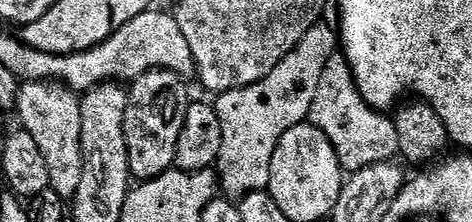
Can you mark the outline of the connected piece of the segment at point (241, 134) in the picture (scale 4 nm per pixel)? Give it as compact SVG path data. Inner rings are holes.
M324 23L314 25L305 33L304 39L256 84L219 94L214 101L216 123L222 136L222 156L217 166L228 169L224 175L227 196L237 197L265 190L270 184L270 163L275 147L284 131L301 124L309 118L316 77L320 67L326 64L324 57L338 45L337 34ZM314 53L318 53L318 73L314 73Z

